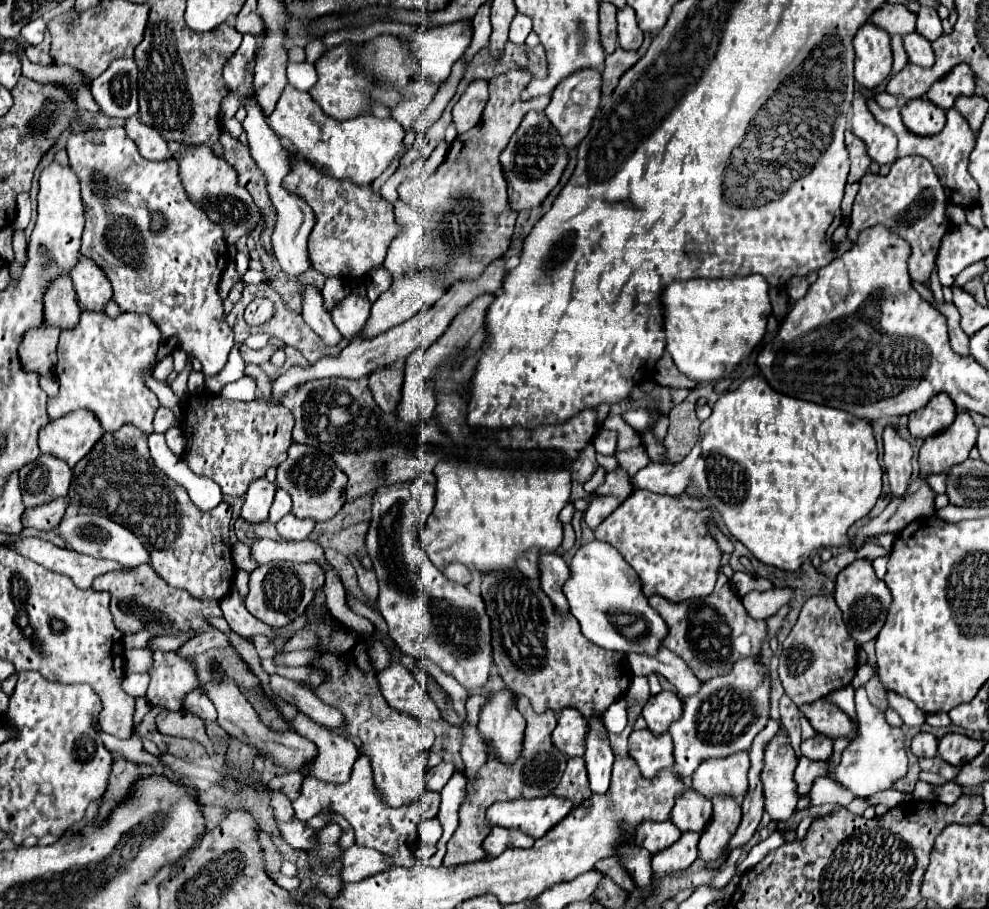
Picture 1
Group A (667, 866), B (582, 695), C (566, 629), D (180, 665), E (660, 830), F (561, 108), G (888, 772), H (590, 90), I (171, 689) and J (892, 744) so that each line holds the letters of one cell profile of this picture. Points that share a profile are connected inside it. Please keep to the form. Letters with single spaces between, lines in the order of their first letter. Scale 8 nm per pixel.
A
B C
D I
E
F H
G J

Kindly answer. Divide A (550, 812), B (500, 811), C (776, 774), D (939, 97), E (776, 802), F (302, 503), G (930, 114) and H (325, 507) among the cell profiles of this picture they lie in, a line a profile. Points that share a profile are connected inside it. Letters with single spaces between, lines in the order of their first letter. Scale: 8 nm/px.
A B
C E
D
F H
G

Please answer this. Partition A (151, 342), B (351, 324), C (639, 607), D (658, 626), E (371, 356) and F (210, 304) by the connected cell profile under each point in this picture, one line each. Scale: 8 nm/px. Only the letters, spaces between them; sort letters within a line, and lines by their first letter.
A
B
C D
E
F

